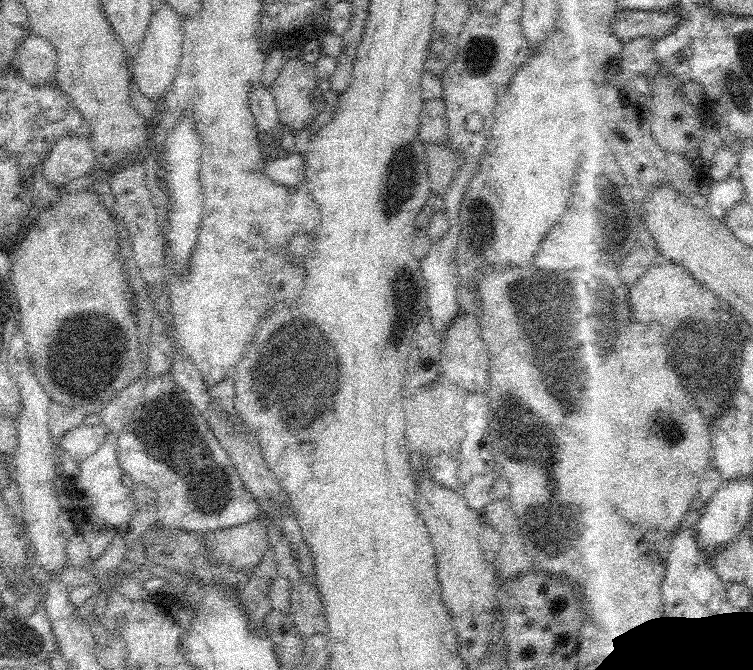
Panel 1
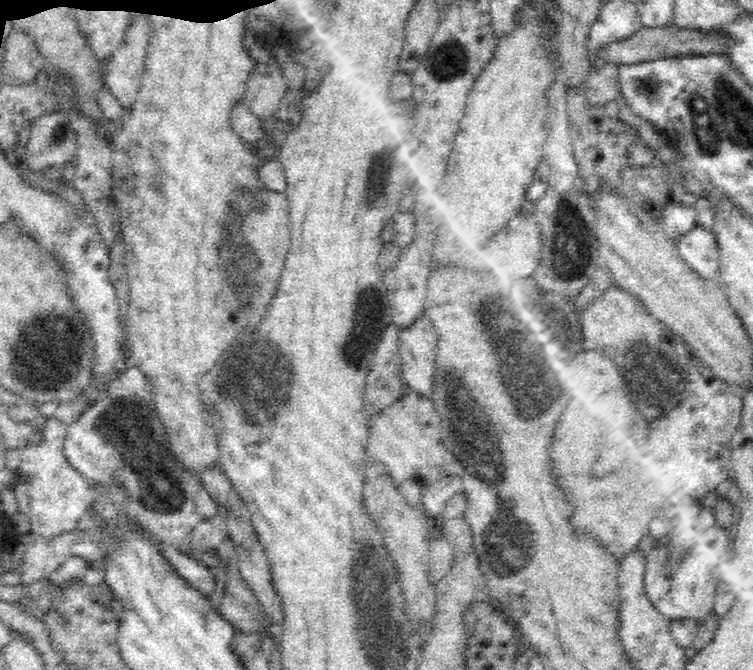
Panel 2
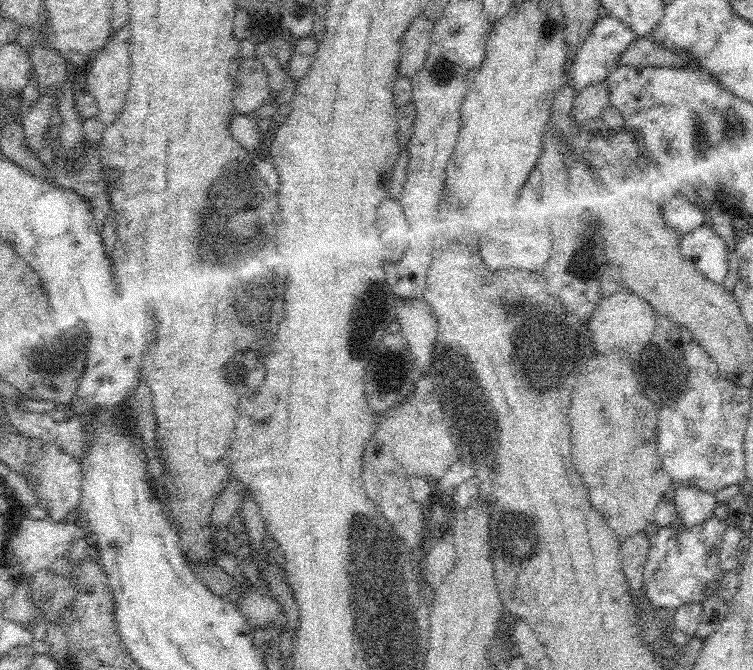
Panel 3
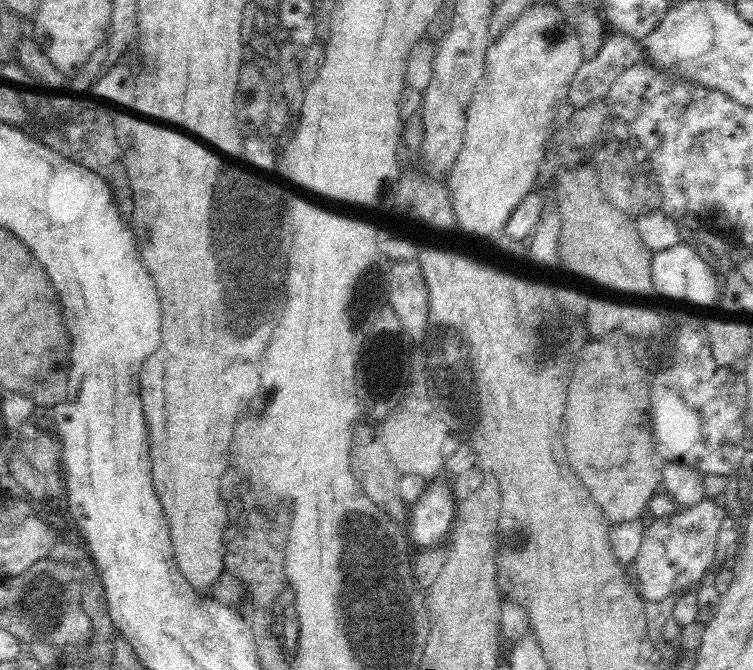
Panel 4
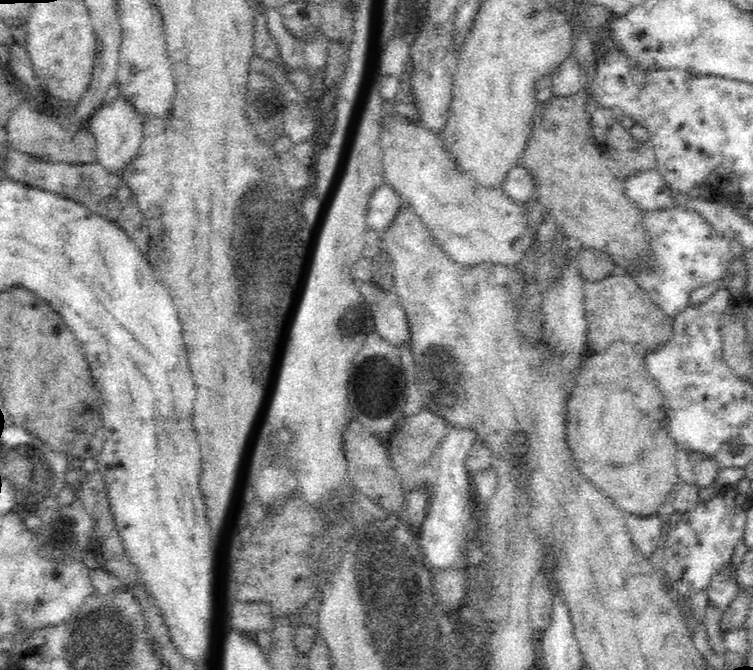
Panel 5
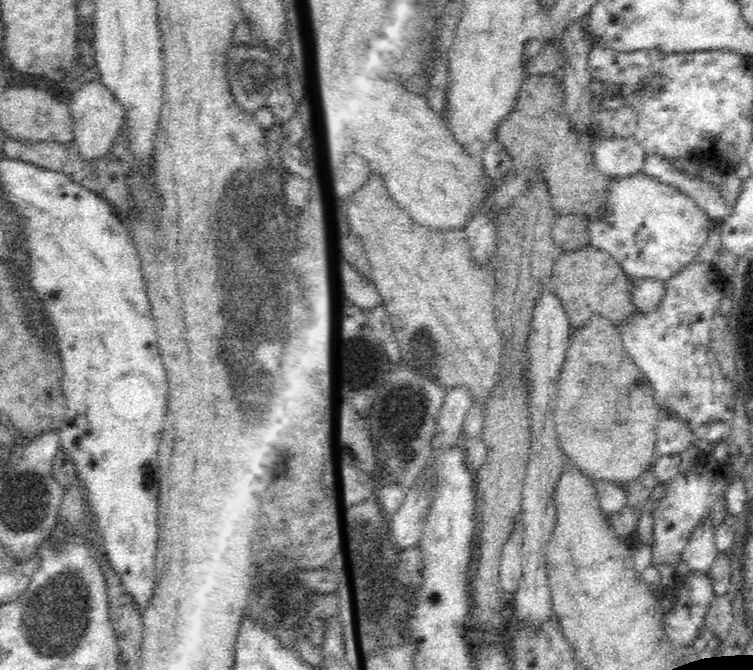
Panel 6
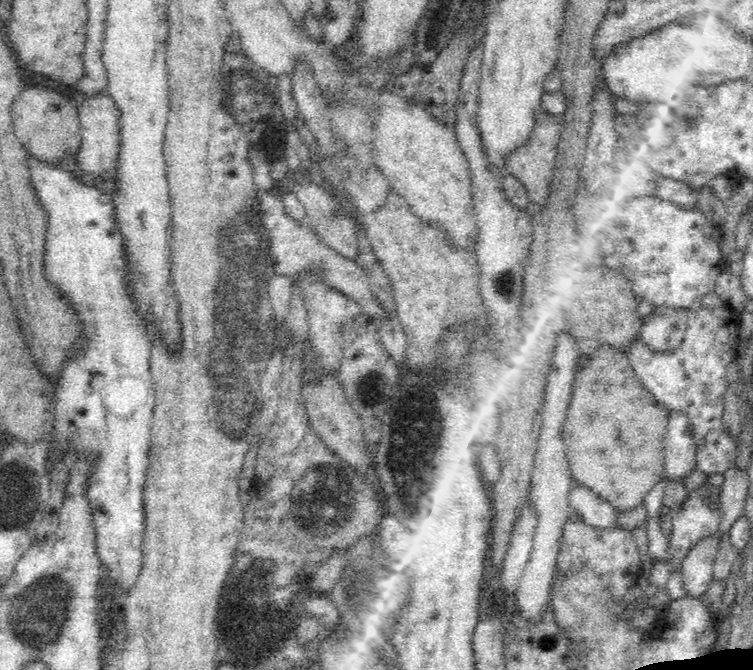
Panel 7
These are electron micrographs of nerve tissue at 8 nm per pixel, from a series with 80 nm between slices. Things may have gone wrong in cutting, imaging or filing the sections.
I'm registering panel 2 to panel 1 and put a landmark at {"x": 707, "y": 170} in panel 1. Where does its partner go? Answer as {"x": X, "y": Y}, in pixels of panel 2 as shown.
{"x": 669, "y": 199}

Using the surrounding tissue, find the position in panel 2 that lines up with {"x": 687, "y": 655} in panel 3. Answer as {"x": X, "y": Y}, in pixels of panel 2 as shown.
{"x": 682, "y": 663}

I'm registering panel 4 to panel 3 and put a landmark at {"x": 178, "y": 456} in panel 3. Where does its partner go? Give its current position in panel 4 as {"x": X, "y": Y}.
{"x": 171, "y": 452}

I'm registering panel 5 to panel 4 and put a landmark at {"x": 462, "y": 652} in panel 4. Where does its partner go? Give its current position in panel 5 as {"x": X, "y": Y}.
{"x": 497, "y": 662}

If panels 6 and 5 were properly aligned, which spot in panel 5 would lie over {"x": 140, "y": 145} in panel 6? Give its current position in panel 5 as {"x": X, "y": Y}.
{"x": 159, "y": 173}

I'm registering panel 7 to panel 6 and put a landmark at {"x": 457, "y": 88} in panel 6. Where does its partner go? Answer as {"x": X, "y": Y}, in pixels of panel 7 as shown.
{"x": 481, "y": 121}

